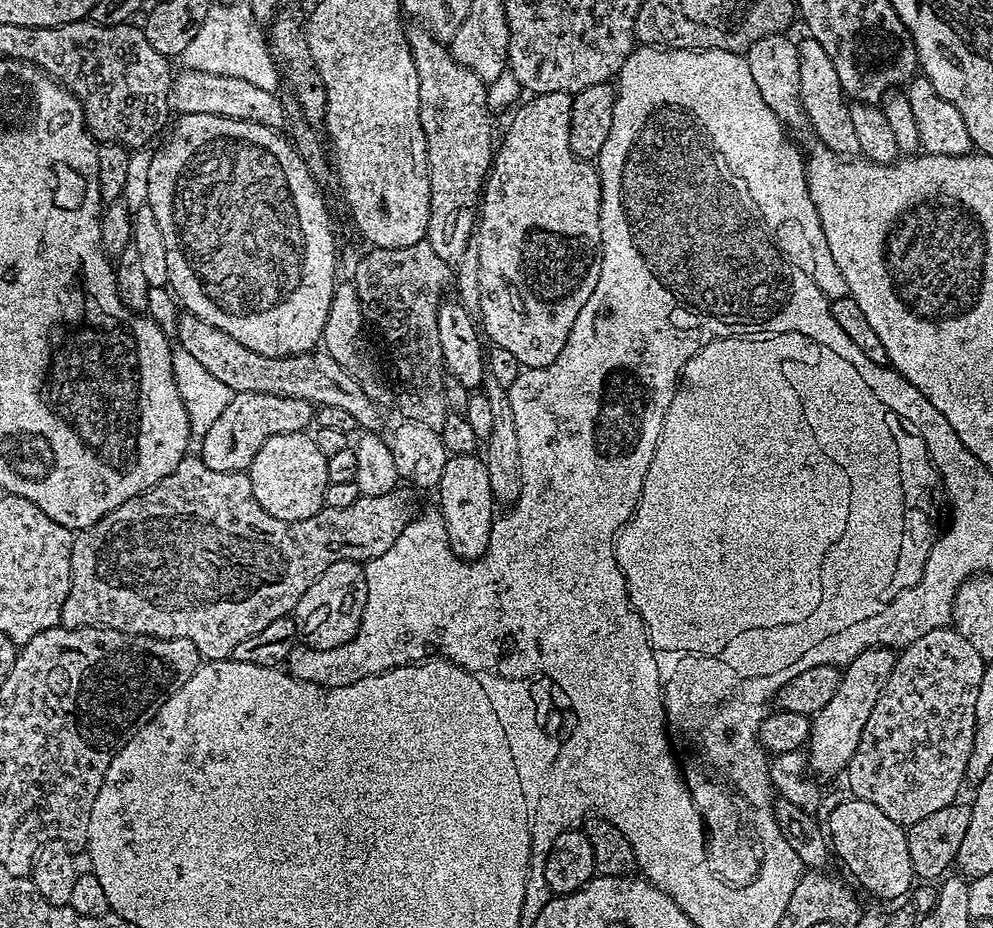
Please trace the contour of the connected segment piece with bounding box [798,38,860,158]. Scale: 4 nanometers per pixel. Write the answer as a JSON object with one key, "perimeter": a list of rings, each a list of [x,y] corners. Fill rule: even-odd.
{"perimeter":[[[811,38],[799,41],[800,61],[798,62],[798,82],[800,83],[800,101],[804,107],[804,119],[807,127],[812,127],[815,139],[826,145],[830,151],[841,158],[852,158],[859,153],[858,138],[850,118],[850,110],[842,86],[838,82],[838,74],[834,70],[834,62],[830,62],[830,54],[818,46]]]}

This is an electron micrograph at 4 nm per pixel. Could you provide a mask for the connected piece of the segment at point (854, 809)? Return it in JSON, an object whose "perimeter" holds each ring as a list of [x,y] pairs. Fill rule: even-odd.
{"perimeter":[[[847,798],[832,808],[826,822],[826,835],[830,841],[831,851],[848,867],[848,872],[869,892],[880,900],[896,900],[899,896],[907,897],[914,887],[916,875],[914,866],[910,866],[910,846],[907,831],[901,825],[890,822],[878,806],[870,802],[862,802],[855,798]]]}

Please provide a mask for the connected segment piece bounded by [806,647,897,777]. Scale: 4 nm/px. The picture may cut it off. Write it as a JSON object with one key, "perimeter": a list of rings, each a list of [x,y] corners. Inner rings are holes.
{"perimeter":[[[867,648],[858,654],[858,658],[854,658],[854,662],[843,665],[840,685],[834,691],[834,696],[811,717],[812,729],[806,745],[806,759],[809,769],[817,777],[836,776],[839,772],[841,775],[847,769],[854,750],[858,748],[858,738],[862,738],[862,726],[866,726],[866,718],[870,718],[874,702],[878,702],[878,694],[882,694],[882,686],[886,686],[886,678],[890,678],[896,658],[897,653],[893,649]]]}

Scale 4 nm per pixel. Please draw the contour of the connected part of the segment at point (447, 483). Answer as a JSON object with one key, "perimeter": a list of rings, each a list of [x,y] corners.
{"perimeter":[[[449,455],[446,470],[442,470],[442,482],[438,489],[440,505],[438,511],[448,535],[448,545],[455,556],[463,556],[465,560],[474,560],[483,556],[490,542],[490,530],[494,519],[494,501],[490,490],[490,474],[486,474],[486,466],[479,455]]]}

